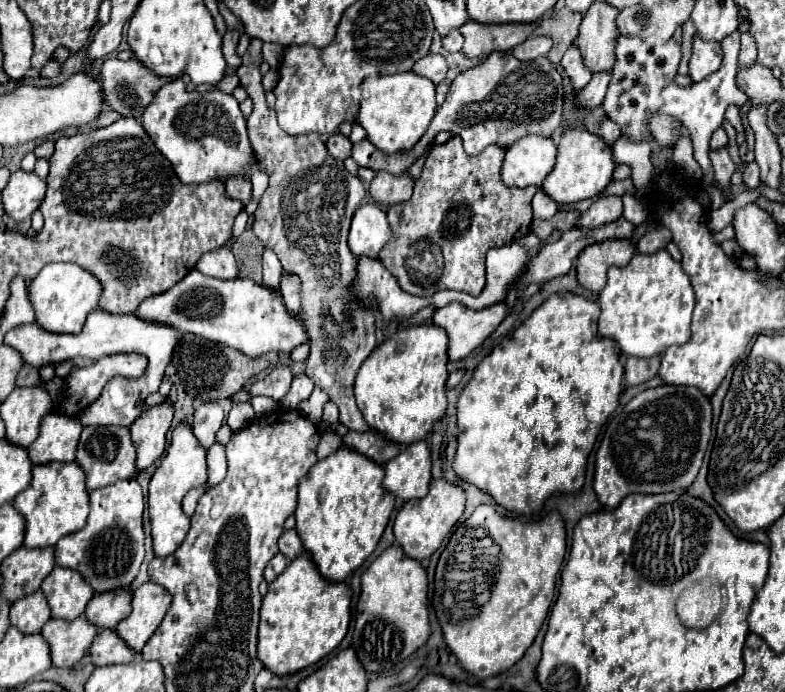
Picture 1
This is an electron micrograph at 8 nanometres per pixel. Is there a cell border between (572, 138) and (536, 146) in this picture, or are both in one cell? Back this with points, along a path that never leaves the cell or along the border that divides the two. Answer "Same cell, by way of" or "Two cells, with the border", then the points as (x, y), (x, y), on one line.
Two cells, with the border (541, 188), (547, 175), (555, 168), (557, 139)

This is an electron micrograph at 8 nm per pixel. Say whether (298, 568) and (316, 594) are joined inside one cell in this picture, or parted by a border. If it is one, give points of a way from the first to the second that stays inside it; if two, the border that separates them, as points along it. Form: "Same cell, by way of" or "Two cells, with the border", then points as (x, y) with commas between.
Same cell, by way of (312, 592)

